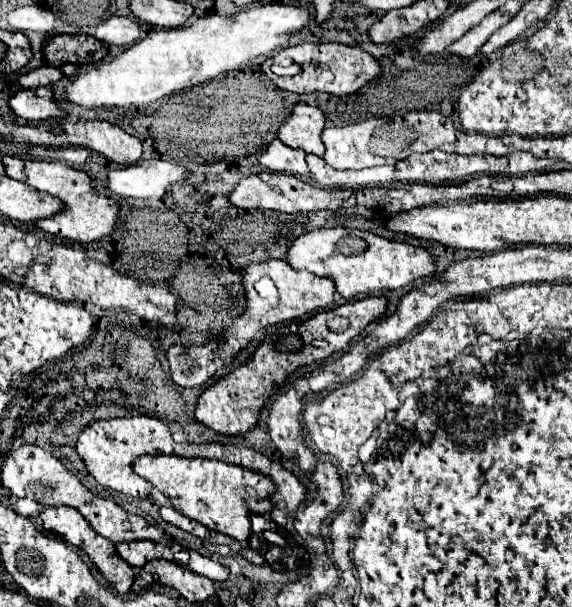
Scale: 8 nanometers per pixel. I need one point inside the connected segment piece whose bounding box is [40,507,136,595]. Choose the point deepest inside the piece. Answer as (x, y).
(64, 521)

